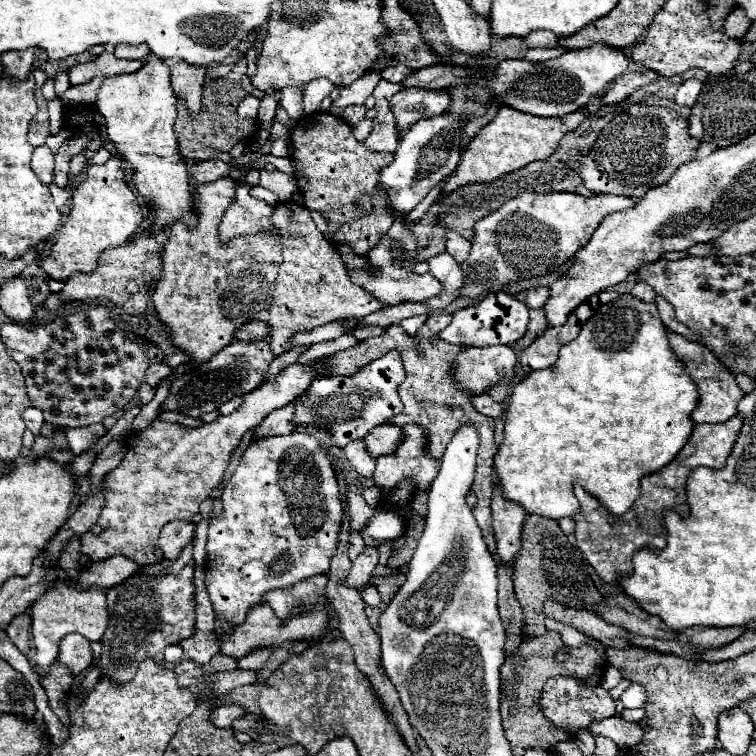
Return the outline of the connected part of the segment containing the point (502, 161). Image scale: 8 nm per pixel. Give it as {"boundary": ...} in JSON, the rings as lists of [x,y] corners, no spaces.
{"boundary":[[[502,106],[494,116],[494,120],[490,120],[484,128],[480,128],[480,132],[470,140],[454,176],[446,180],[442,194],[450,194],[466,184],[488,184],[502,178],[504,174],[524,168],[534,160],[546,160],[556,150],[558,142],[568,132],[572,132],[584,118],[586,118],[586,112],[580,112],[580,110],[566,114],[562,118],[540,118],[540,116],[530,116],[514,108]]]}

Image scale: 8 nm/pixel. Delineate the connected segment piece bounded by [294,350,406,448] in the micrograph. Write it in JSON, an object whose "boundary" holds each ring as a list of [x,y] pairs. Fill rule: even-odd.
{"boundary":[[[394,350],[360,368],[352,376],[324,376],[316,378],[308,392],[298,398],[296,424],[298,426],[324,426],[332,434],[332,442],[344,448],[352,440],[364,438],[372,428],[390,422],[402,412],[402,400],[398,398],[398,386],[404,382],[404,366],[400,354]]]}

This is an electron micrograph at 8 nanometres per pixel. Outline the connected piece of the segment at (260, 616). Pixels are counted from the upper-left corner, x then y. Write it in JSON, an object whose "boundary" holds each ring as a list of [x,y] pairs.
{"boundary":[[[258,604],[256,608],[252,608],[252,612],[248,612],[248,620],[244,620],[244,624],[240,624],[240,628],[234,628],[230,634],[218,636],[218,646],[220,646],[222,654],[226,654],[230,658],[240,658],[256,648],[280,646],[286,640],[296,642],[296,640],[308,640],[308,638],[322,638],[328,634],[326,624],[328,624],[328,610],[324,610],[322,606],[314,608],[312,612],[294,616],[290,620],[280,620],[274,616],[274,612],[272,612],[272,608],[268,608],[268,604]]]}

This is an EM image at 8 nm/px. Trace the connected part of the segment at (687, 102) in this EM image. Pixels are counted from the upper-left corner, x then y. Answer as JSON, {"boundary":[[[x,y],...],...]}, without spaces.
{"boundary":[[[686,80],[686,82],[680,84],[674,100],[676,100],[678,106],[688,106],[688,108],[692,108],[692,104],[696,102],[700,90],[702,90],[702,82],[700,82],[700,80]]]}

